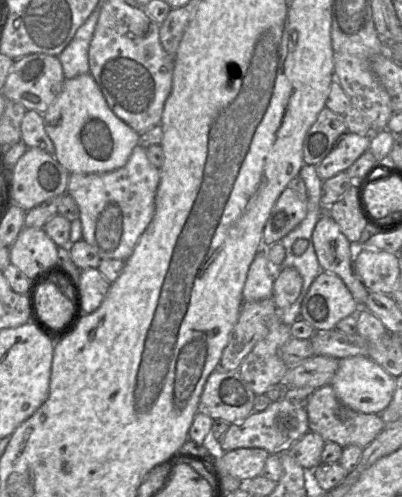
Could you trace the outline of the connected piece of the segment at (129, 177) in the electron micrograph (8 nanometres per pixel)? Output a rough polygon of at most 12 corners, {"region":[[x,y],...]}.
{"region":[[137,145],[106,173],[69,173],[82,239],[125,261],[151,222],[160,171]]}

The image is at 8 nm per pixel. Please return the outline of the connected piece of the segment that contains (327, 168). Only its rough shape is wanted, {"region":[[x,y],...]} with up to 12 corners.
{"region":[[346,132],[317,165],[322,180],[369,150],[370,136]]}

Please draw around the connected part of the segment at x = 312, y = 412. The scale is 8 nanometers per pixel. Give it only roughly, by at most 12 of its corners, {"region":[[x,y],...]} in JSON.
{"region":[[329,385],[305,402],[309,430],[365,448],[386,427],[350,409]]}

